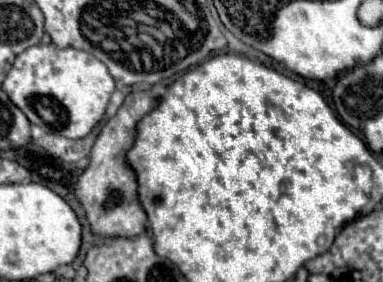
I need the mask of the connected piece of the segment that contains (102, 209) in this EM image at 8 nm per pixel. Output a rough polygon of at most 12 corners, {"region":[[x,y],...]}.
{"region":[[131,92],[101,128],[75,196],[91,232],[145,232],[125,152],[157,104]]}

